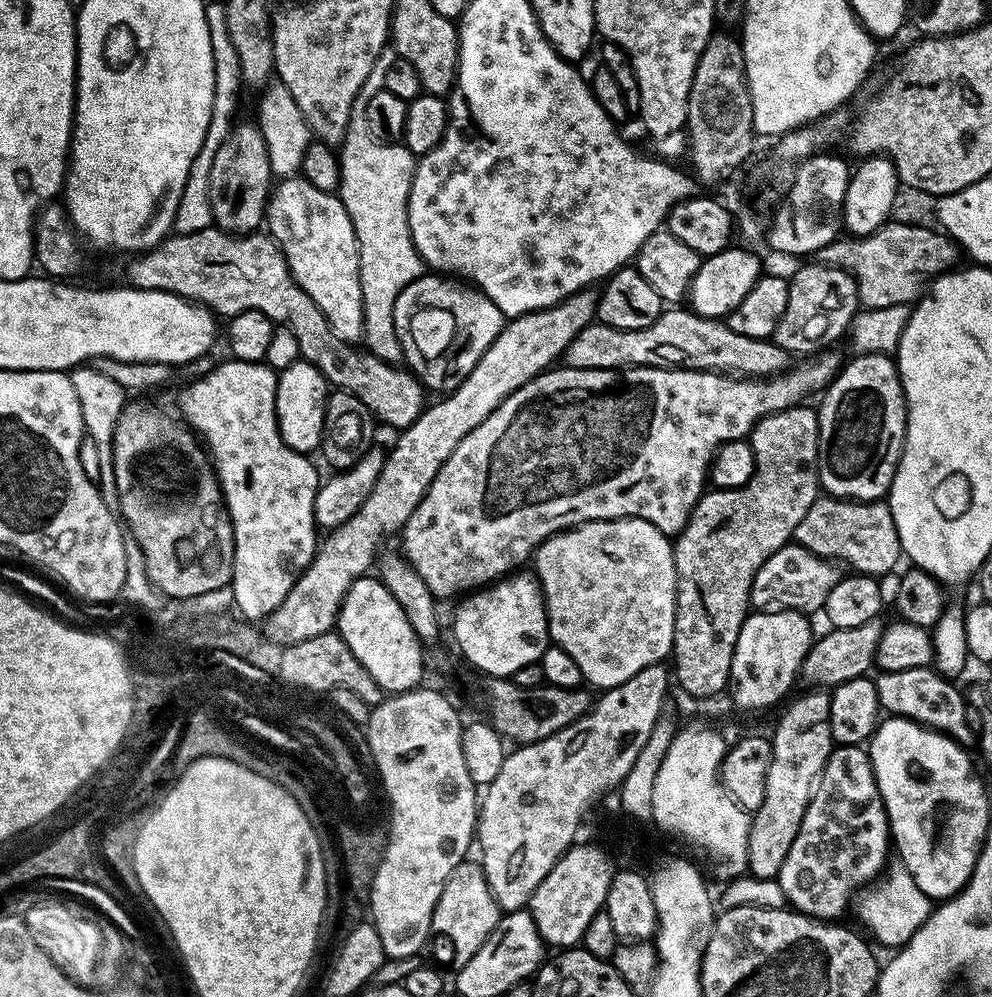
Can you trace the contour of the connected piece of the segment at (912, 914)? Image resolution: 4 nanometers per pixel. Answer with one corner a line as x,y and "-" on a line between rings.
892,862
879,878
855,897
854,912
855,908
857,918
872,931
877,945
885,944
891,950
899,950
932,917
934,901
922,890
922,886
918,886
918,882
914,882
914,874
910,874
905,864

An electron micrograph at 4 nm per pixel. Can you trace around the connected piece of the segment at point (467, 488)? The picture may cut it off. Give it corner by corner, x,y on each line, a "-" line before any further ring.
825,350
817,352
811,356
806,356
797,359
787,370
776,373
775,376
767,378
737,378
732,374
725,374
723,372
699,372
697,368
599,368
598,370
582,370
581,368
569,368
567,366
556,366
547,372
541,372
540,375
535,376
530,382
526,382
526,386
522,386
518,390
514,390
509,394
504,401
502,401
493,412
491,412
486,419
482,421
477,428
470,430
470,434
466,434
466,438
462,438
462,442
458,442
458,446
454,450
454,454
450,454
450,458
446,458
446,462
442,466
442,470
438,470
438,474
434,478
434,482
430,482
430,486
426,490
426,494
422,498
422,502
418,502
418,506
414,510
414,514
410,514
410,518
404,524
402,529
402,537
404,536
404,548
402,547
402,554
412,563
412,568
418,574
418,578
422,578
422,582
426,582
426,586
432,591
433,596
437,598
460,598
465,594
471,593
473,590
483,589
485,586
509,575
519,564
524,564
533,559
534,553
539,548
542,542
546,542
550,537
564,532
567,528
577,528
579,524
585,524
591,520
645,520
650,522
658,530
662,530
665,536
675,538
679,536
680,532
686,526
686,522
692,513
692,507
699,502
700,497
706,491
706,485
710,480
710,469
712,467
712,458
715,456
717,450
721,448
726,442
731,440
743,440
752,431
752,427
762,418
766,418
772,412
781,412
787,408
795,408
803,405
804,400
811,392
817,394
823,393
828,385
836,378
836,373
842,367
842,359
836,350

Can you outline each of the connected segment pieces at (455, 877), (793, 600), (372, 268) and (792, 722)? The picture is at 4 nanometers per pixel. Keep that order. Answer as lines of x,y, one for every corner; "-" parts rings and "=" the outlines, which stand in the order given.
466,858
458,866
454,866
434,906
431,939
440,943
445,958
452,960
453,969
458,970
466,966
466,962
470,962
474,954
478,954
482,942
486,942
486,938
490,938
490,934
498,926
501,915
500,903
494,898
486,882
484,865
475,859
=
789,542
770,554
770,558
766,558
766,562
758,570
752,583
751,607
756,610
793,608
795,612
805,614
819,613
841,575
841,569
833,561
824,560
802,545
=
384,47
382,54
374,62
374,70
370,70
370,78
362,86
362,90
352,103
352,117
348,129
344,131
344,142
339,149
340,158
340,187
339,195
348,207
350,222
354,226
354,234
360,243
360,281
362,282
362,306
364,307
364,334
362,337
367,351
372,355
382,358
387,364
399,365
404,358
404,351
394,326
394,302
398,294
410,282
419,280
425,271
426,265
421,260
418,250
412,241
410,226
408,225
408,199
410,186
416,173
417,156
414,155
403,142
385,142
376,140
374,134
366,126
366,102
374,98
384,87
386,70
390,70
394,52
391,47
=
804,690
800,697
785,710
776,724
776,733
771,733
772,761
770,770
766,770
766,798
762,798
762,806
751,813
748,825
748,872
759,880
774,880
779,877
782,862
786,862
786,854
794,838
798,838
798,826
802,826
802,814
806,814
806,806
812,797
816,781
820,779
822,770
832,753
834,741
830,730
830,695
824,690

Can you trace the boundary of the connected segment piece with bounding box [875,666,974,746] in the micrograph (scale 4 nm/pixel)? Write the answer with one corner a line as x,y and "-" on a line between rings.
935,667
915,668
914,670
898,670
897,672
880,672
875,677
878,690
878,702
885,713
892,716
903,716
905,720
914,720
925,728
933,728
951,736
957,744
968,746
973,743
974,733
963,720
966,698
955,688
953,681
940,675

